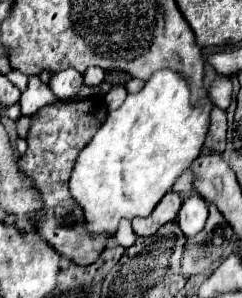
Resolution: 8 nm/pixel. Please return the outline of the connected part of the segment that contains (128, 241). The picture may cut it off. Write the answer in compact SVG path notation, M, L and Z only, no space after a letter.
M120 220L116 236L112 236L112 244L124 246L124 248L128 248L128 246L134 244L134 230L130 226L130 220Z

